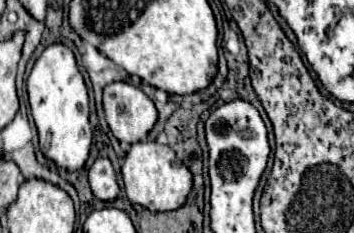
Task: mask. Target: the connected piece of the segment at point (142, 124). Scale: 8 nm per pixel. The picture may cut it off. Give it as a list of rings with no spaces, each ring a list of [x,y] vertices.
[[[117,81],[103,89],[103,109],[111,133],[125,143],[145,141],[157,121],[153,101],[137,87]]]

